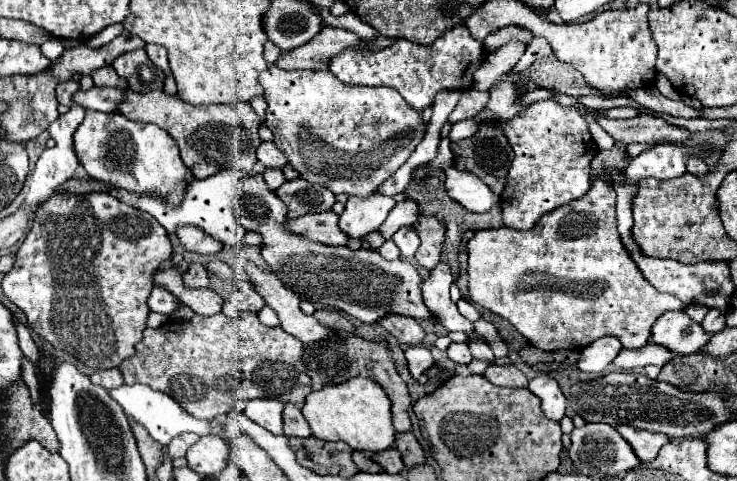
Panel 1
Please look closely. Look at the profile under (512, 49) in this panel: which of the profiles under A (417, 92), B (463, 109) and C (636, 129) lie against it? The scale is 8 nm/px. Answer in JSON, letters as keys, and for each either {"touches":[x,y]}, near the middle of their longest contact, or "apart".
{"A":{"touches":[477,69]},"B":{"touches":[480,90]},"C":"apart"}

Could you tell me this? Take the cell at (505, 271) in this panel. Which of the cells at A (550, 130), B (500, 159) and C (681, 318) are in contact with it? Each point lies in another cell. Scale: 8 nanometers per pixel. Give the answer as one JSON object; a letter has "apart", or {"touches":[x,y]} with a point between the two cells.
{"A":{"touches":[549,212]},"B":"apart","C":{"touches":[660,316]}}

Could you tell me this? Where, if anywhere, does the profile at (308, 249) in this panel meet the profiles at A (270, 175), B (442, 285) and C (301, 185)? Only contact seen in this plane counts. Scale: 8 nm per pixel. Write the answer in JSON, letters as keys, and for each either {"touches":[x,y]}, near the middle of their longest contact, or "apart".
{"A":{"touches":[267,183]},"B":{"touches":[423,301]},"C":{"touches":[284,203]}}

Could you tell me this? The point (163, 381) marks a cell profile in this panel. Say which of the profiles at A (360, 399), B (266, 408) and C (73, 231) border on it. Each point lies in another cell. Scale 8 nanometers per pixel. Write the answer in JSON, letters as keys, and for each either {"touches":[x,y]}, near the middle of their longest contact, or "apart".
{"A":{"touches":[305,398]},"B":{"touches":[267,398]},"C":{"touches":[135,348]}}

